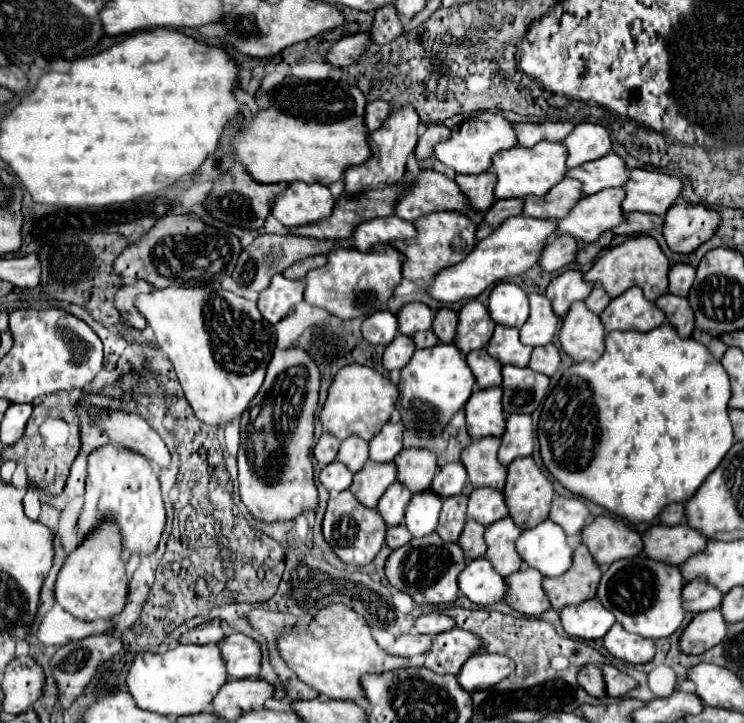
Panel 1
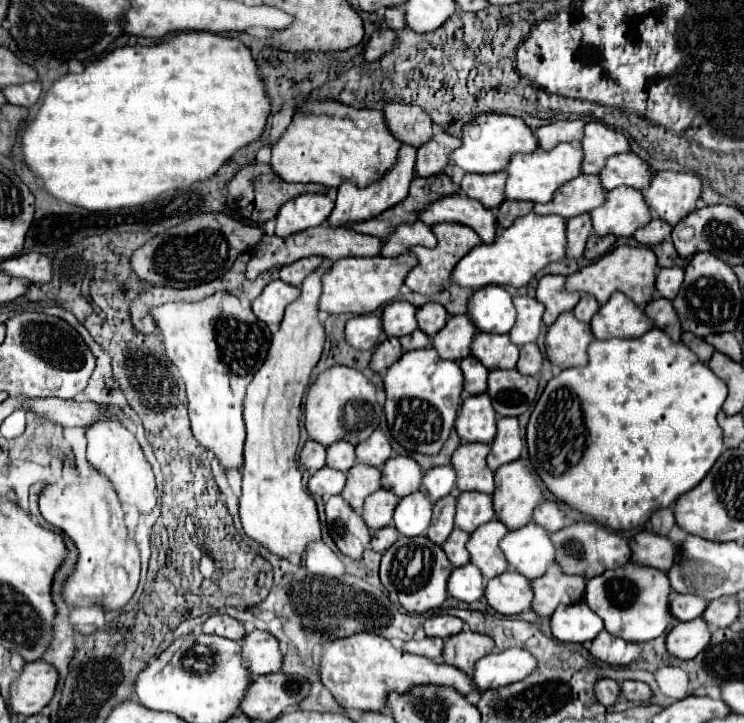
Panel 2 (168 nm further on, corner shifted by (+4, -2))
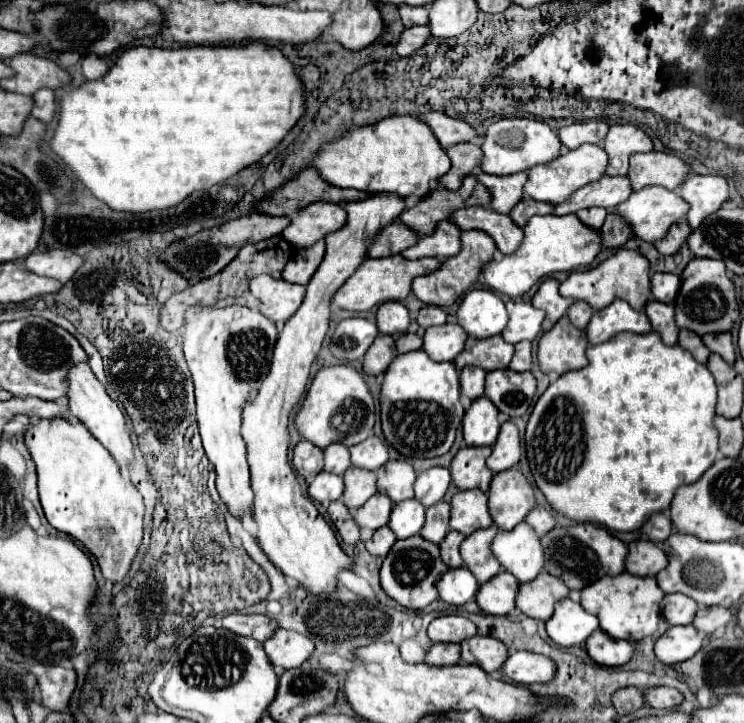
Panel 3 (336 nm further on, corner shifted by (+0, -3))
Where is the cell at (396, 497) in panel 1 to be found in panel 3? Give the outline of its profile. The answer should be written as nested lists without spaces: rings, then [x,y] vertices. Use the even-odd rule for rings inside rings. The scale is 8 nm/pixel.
[[[384,494],[372,496],[372,500],[368,500],[362,508],[356,510],[354,520],[358,522],[360,528],[363,528],[361,529],[361,539],[364,542],[372,538],[373,531],[371,530],[378,530],[388,524],[390,512],[392,512],[392,500]]]

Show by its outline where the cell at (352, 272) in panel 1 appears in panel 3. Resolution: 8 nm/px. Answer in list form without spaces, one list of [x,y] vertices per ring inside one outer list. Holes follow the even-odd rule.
[[[388,256],[388,258],[366,258],[360,268],[344,282],[344,286],[338,288],[338,292],[332,296],[332,304],[344,310],[352,312],[366,312],[374,306],[380,306],[390,300],[404,300],[410,294],[410,284],[420,274],[430,274],[434,268],[438,268],[440,260],[436,258],[420,258],[420,260],[406,260],[402,256]]]

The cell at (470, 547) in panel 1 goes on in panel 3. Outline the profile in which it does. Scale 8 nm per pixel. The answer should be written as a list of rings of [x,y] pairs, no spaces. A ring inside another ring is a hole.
[[[448,532],[448,536],[440,542],[440,550],[442,550],[442,558],[450,568],[460,568],[464,566],[464,560],[460,556],[460,544],[466,536],[460,532]]]

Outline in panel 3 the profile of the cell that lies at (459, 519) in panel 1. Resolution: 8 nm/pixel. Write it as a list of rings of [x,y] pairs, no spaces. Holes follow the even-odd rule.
[[[448,502],[430,506],[426,510],[426,524],[424,524],[420,536],[424,536],[426,540],[430,540],[434,544],[440,544],[450,530],[448,520],[450,520],[450,504]]]

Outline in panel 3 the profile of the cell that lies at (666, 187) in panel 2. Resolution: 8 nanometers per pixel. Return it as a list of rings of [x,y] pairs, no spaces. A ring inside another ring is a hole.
[[[690,174],[680,184],[678,194],[690,204],[686,220],[694,230],[708,214],[716,212],[728,200],[728,184],[724,176]]]

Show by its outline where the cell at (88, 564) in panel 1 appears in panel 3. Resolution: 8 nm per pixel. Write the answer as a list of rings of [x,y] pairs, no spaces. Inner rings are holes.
[[[40,420],[40,424],[26,430],[26,446],[38,470],[38,492],[46,520],[54,524],[58,532],[78,538],[98,560],[102,576],[108,582],[122,582],[130,572],[130,566],[142,544],[142,496],[134,486],[128,486],[120,474],[120,468],[106,452],[106,448],[84,428],[84,424],[68,424],[66,420]]]

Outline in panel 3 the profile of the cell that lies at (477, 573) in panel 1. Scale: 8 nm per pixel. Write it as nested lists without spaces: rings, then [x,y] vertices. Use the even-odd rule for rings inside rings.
[[[454,568],[440,578],[438,592],[444,602],[462,606],[476,598],[478,580],[472,576],[472,572],[468,572],[468,568]]]

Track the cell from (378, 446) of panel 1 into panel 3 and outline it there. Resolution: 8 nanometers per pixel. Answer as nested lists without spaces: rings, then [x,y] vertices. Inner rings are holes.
[[[370,436],[368,440],[350,448],[352,464],[366,470],[378,470],[388,462],[388,448],[378,436]]]

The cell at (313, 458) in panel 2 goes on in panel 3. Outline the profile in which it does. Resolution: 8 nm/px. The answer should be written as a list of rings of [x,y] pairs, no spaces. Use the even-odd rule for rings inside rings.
[[[302,440],[296,448],[294,448],[294,458],[292,458],[294,468],[298,470],[298,474],[302,474],[308,482],[324,470],[324,452],[314,446],[308,440]]]

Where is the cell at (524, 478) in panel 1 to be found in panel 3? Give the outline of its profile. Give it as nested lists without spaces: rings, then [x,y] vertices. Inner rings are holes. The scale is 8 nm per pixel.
[[[520,468],[494,474],[488,490],[488,508],[498,528],[512,530],[516,524],[526,520],[534,506],[534,490]]]

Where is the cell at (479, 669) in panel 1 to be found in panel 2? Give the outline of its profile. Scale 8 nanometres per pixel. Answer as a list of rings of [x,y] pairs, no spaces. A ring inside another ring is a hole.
[[[506,649],[504,653],[486,655],[476,663],[472,675],[478,689],[494,689],[522,681],[536,669],[536,657],[524,649]]]

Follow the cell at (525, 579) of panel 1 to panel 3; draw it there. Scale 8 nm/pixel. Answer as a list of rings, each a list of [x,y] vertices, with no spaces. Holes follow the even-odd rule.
[[[502,570],[484,586],[480,586],[480,592],[476,594],[476,602],[486,614],[506,616],[516,608],[518,590],[520,590],[520,582],[508,570]]]

